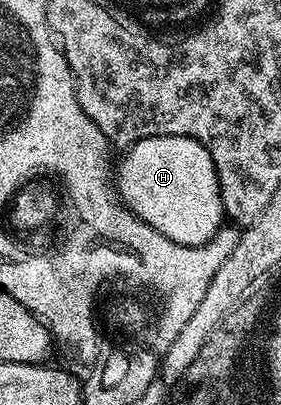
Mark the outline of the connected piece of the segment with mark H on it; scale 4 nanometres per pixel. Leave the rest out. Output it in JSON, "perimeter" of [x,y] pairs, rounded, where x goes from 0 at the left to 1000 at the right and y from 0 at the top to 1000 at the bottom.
{"perimeter":[[[541,333],[502,338],[438,378],[434,400],[413,407],[413,474],[477,533],[644,605],[733,605],[776,578],[797,553],[776,425],[719,351],[655,333]]]}

